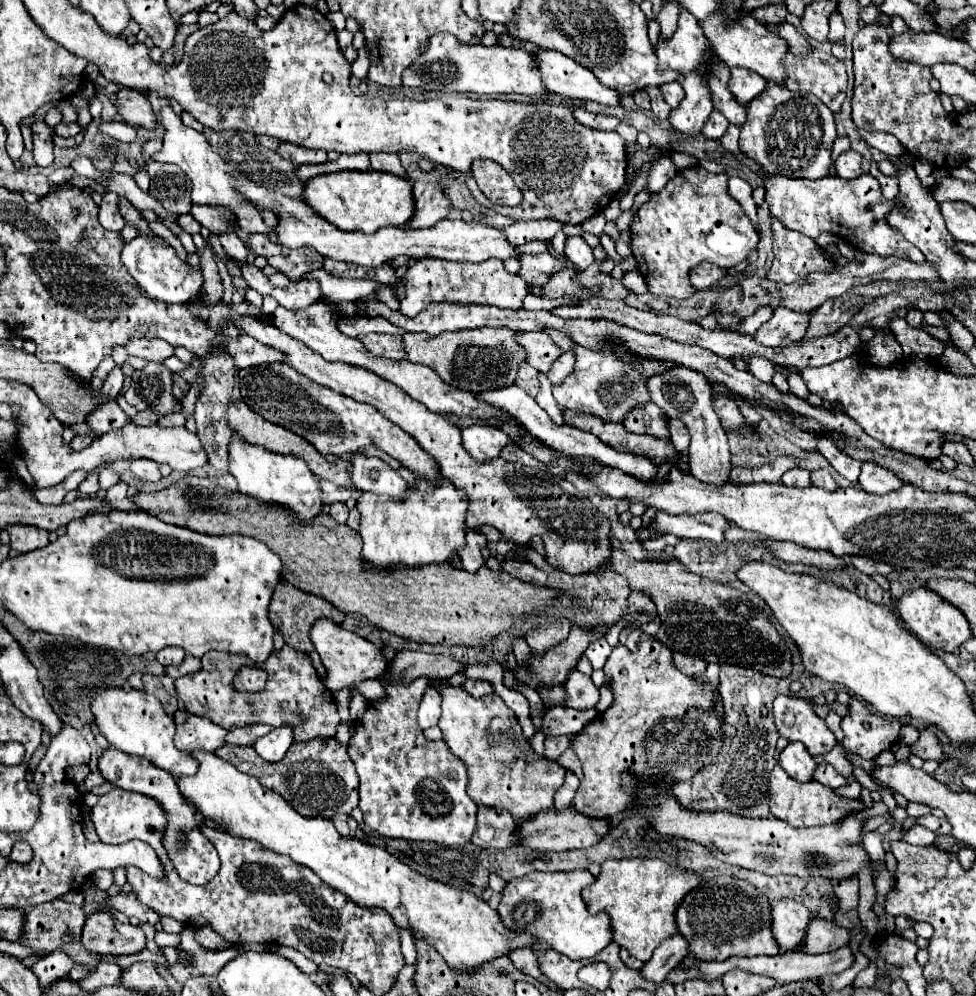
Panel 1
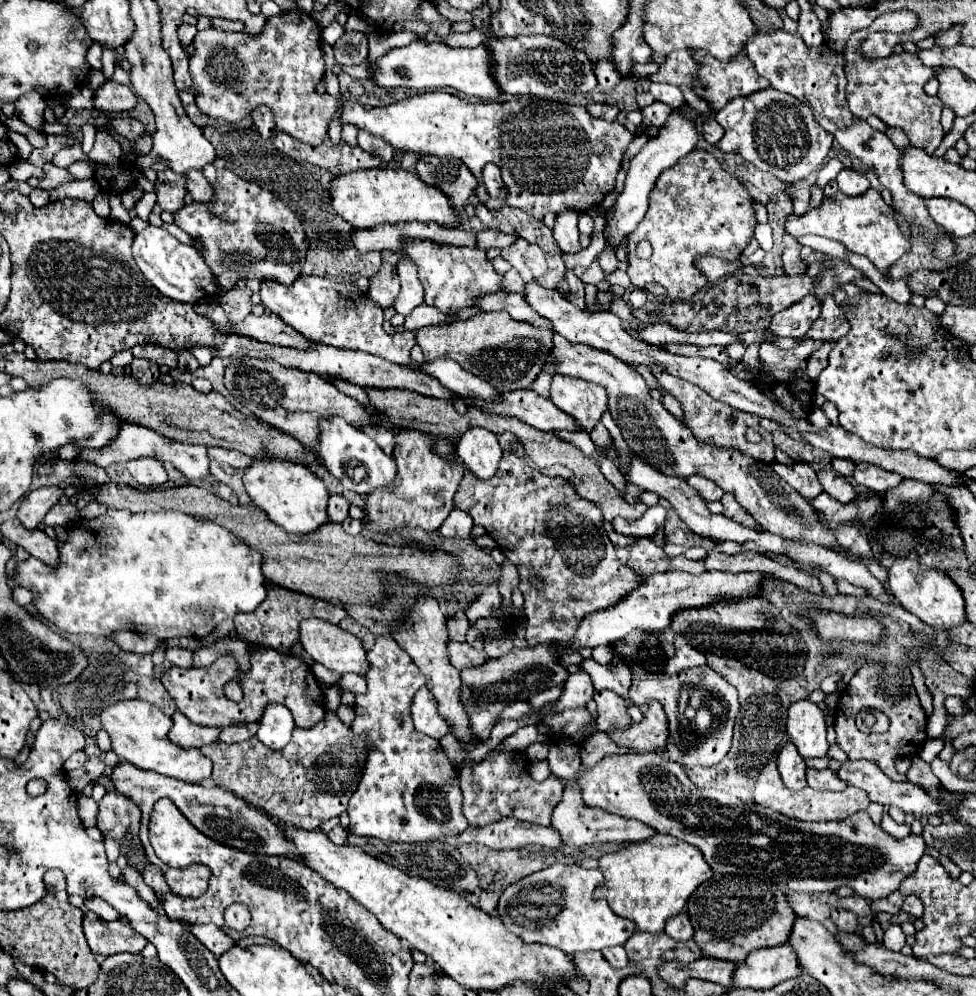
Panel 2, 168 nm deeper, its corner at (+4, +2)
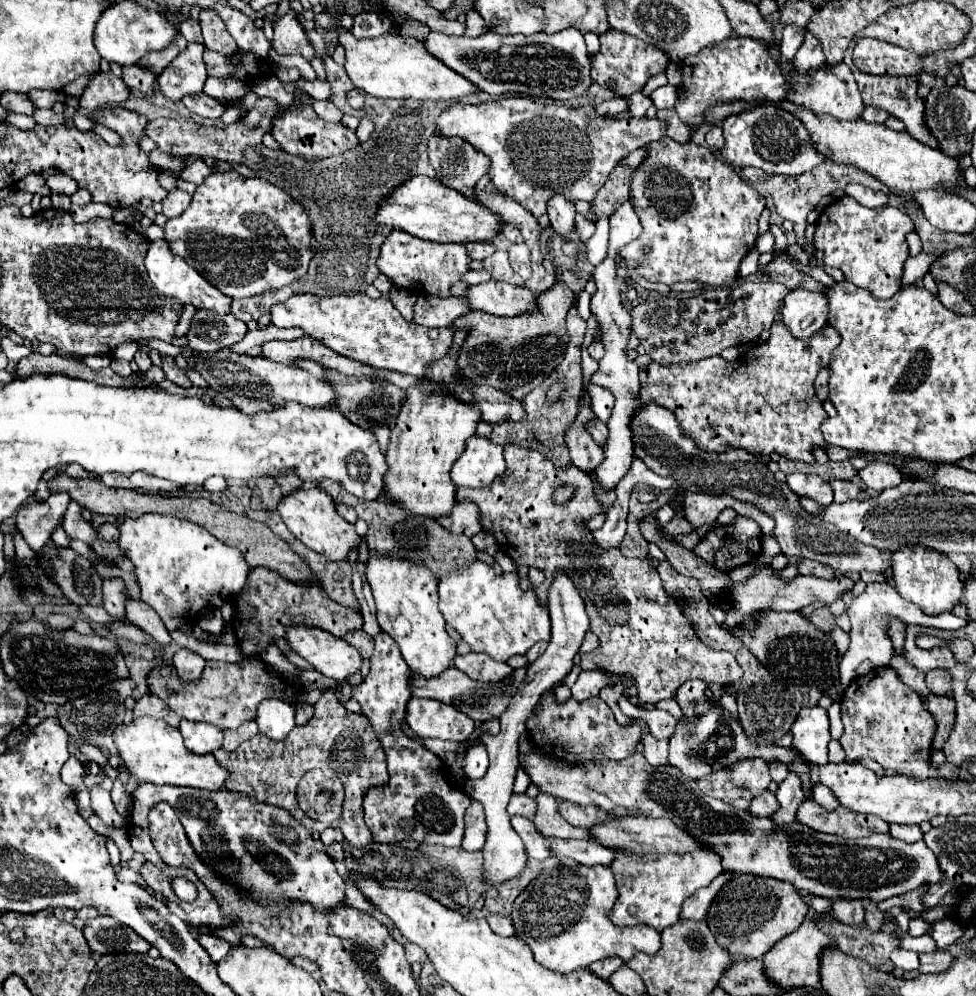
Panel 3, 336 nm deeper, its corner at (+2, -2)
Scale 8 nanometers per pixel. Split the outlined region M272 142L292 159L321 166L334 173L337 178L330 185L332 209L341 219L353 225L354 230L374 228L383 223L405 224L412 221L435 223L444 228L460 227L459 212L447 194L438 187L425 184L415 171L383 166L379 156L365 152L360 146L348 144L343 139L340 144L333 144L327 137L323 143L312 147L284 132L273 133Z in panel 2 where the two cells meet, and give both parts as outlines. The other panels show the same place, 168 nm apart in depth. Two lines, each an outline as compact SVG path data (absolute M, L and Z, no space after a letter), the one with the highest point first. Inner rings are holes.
M275 132L272 142L276 148L284 152L285 155L291 156L292 159L321 166L330 170L336 177L355 170L383 166L379 156L369 154L360 146L348 144L343 139L340 144L333 144L331 139L327 137L323 143L312 147L310 144L293 139L290 135L285 135L284 132Z
M398 166L355 170L339 175L330 185L330 203L333 211L353 225L354 230L374 228L383 223L405 224L412 221L435 223L444 228L460 227L459 212L447 194L438 187L425 184L415 171Z

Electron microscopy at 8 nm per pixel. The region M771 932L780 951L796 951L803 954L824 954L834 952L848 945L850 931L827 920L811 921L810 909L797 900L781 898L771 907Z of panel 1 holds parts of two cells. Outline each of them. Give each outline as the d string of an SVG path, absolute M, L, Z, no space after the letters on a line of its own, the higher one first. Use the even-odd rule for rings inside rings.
M781 898L771 907L771 932L780 951L795 951L804 941L811 913L804 904L790 898Z
M814 920L808 923L807 930L804 936L804 941L800 943L800 947L795 950L803 954L824 954L834 952L848 945L850 940L850 931L846 928L837 926L835 922L828 922L827 920Z

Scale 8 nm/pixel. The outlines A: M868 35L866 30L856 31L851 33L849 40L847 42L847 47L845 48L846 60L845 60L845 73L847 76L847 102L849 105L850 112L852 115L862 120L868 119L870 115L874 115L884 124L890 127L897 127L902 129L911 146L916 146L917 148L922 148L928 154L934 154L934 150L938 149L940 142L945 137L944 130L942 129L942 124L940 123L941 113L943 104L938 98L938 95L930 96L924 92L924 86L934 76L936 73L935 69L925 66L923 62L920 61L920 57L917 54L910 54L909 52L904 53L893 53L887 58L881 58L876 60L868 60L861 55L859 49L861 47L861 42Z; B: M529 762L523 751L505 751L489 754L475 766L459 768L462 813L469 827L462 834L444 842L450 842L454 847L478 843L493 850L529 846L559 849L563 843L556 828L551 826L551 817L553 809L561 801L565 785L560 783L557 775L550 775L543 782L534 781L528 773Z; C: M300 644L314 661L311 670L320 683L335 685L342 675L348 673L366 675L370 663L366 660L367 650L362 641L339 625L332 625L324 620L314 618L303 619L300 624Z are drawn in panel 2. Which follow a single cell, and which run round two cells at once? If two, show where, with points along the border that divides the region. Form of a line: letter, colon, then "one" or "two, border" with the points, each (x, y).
A: one
B: two, border (550, 825), (539, 825), (509, 816), (501, 817), (480, 827), (469, 827)
C: two, border (314, 663), (321, 663), (341, 675)

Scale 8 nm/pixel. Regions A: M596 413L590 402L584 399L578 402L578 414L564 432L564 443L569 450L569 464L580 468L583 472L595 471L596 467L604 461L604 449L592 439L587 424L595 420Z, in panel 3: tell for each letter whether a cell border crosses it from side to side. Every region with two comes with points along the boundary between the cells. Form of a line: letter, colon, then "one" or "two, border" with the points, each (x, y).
A: one

